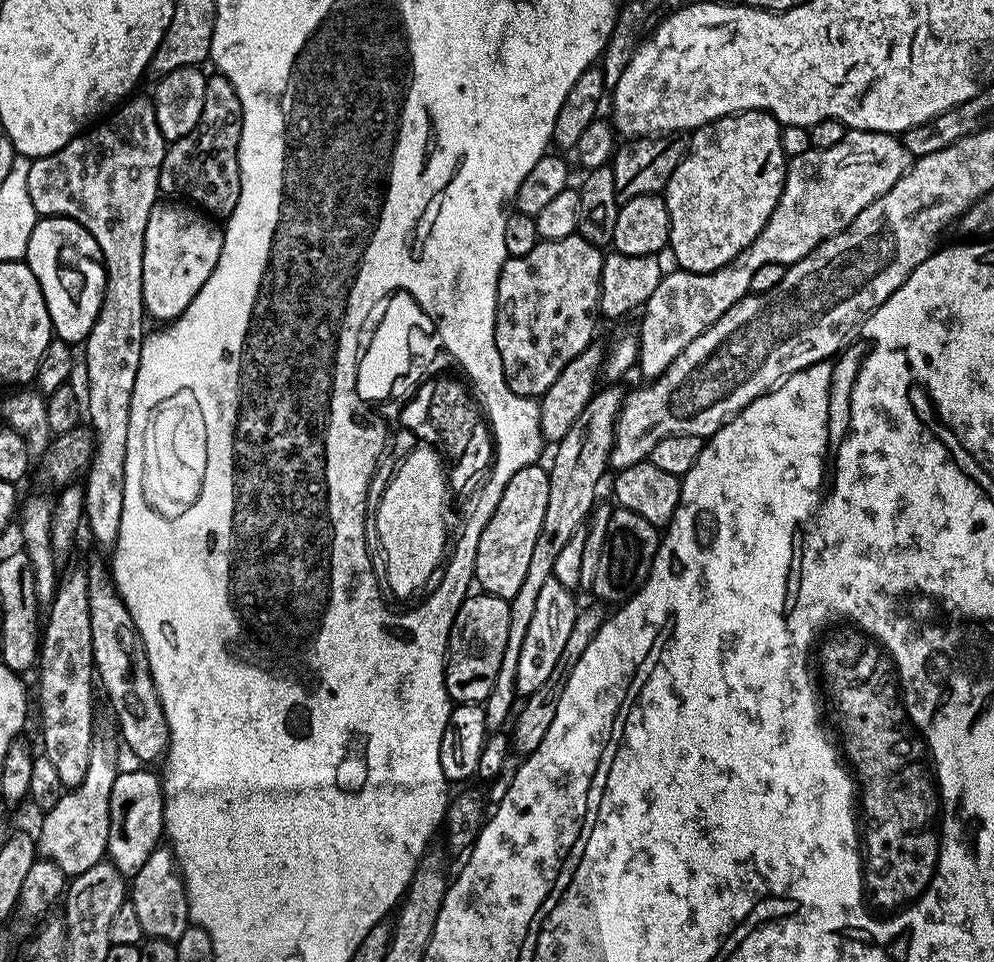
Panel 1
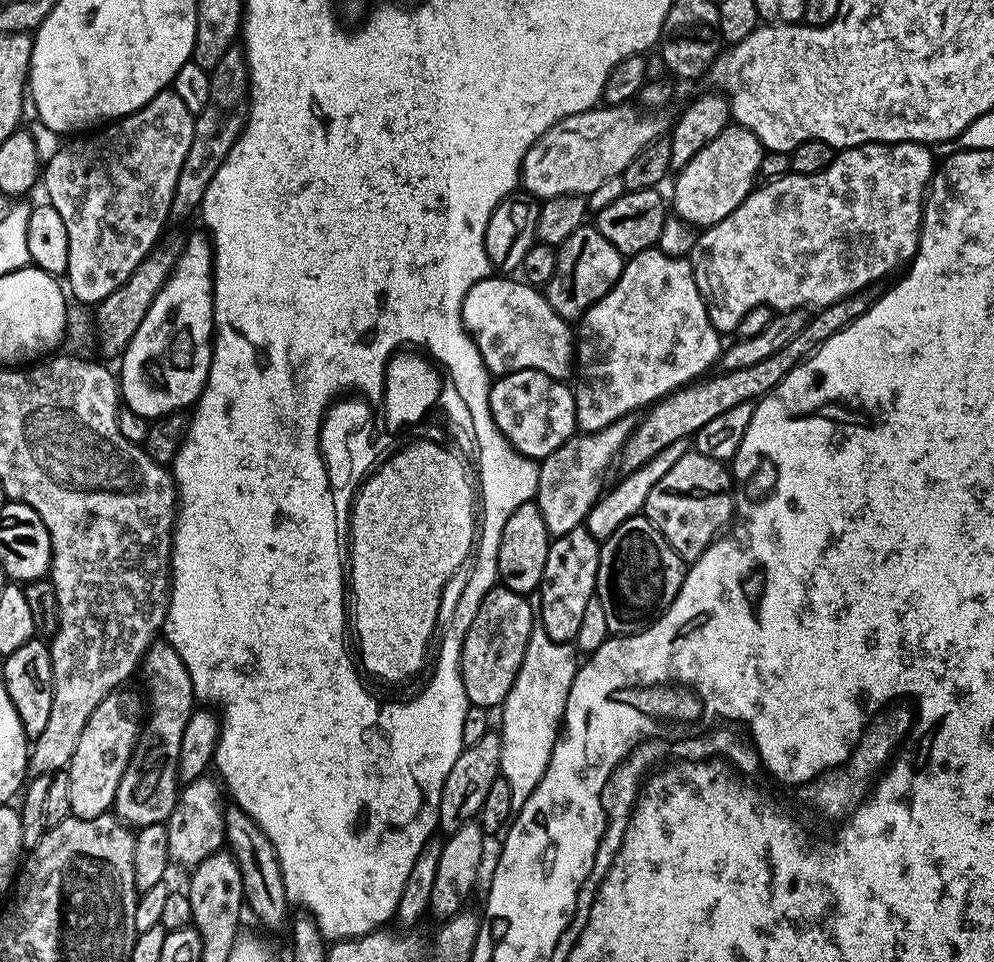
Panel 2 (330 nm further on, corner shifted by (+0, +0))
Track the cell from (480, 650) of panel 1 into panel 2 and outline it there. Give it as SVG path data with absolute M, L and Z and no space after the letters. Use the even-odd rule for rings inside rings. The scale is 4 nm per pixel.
M497 586L482 598L478 614L472 617L474 623L464 639L460 659L462 686L466 686L466 698L471 707L492 710L503 705L514 686L514 678L518 678L522 658L526 658L532 628L531 608L525 593Z

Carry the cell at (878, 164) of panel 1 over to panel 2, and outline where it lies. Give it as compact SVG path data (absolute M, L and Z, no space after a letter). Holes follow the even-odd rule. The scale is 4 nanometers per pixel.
M905 142L902 144L859 144L857 148L846 148L837 151L836 156L818 174L798 174L789 172L777 180L761 183L736 209L722 222L712 228L705 228L697 235L690 253L694 282L706 302L706 310L710 314L710 322L721 334L735 333L738 322L742 322L742 314L746 310L754 310L754 306L765 304L773 313L795 312L797 310L819 310L826 308L840 299L856 293L863 293L867 284L876 284L883 276L888 276L896 267L907 265L916 255L920 247L920 222L924 218L924 202L928 186L932 182L934 160L932 164L931 147L922 144Z

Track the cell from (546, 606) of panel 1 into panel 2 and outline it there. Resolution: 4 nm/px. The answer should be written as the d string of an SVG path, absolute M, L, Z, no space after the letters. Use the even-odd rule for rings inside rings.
M583 526L570 530L570 534L557 536L549 543L546 554L546 570L542 574L542 582L538 591L541 594L542 626L545 627L546 634L556 643L575 641L586 606L589 605L591 598L595 597L600 546L601 541L596 540L594 534L590 534L590 530Z

